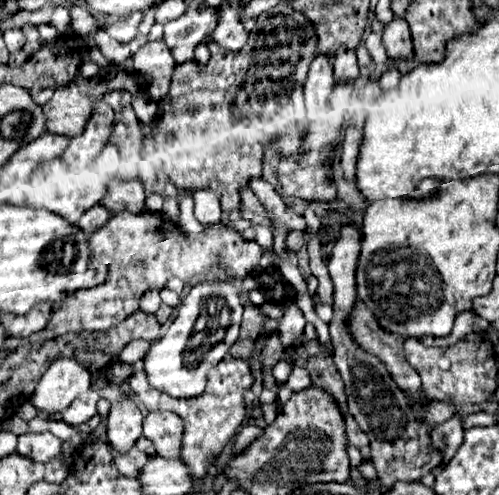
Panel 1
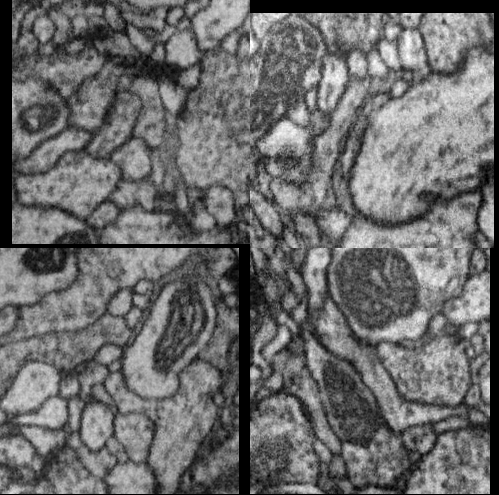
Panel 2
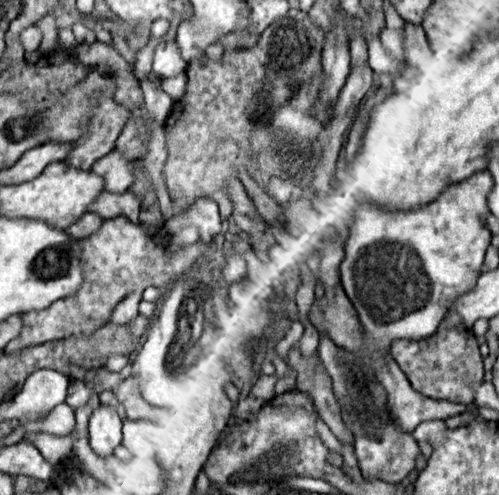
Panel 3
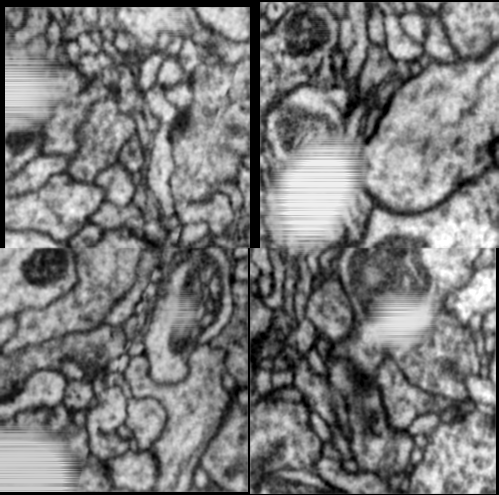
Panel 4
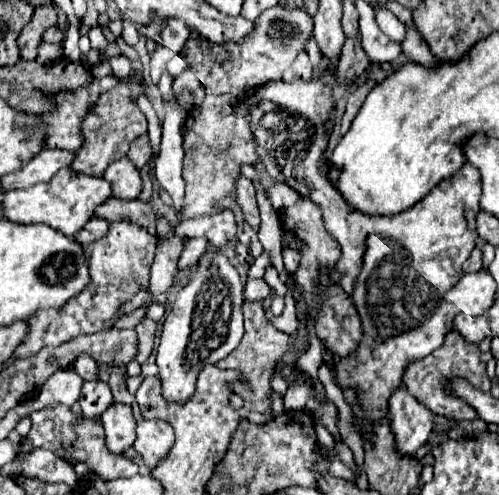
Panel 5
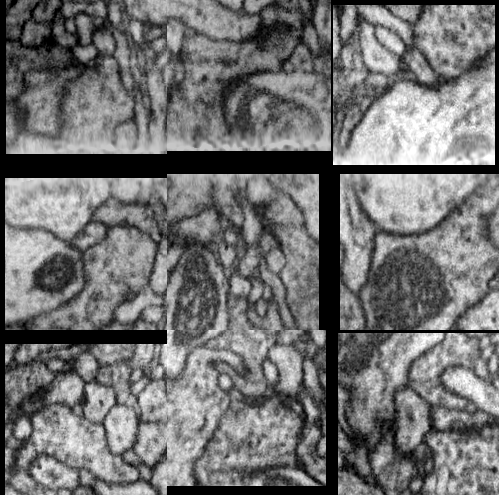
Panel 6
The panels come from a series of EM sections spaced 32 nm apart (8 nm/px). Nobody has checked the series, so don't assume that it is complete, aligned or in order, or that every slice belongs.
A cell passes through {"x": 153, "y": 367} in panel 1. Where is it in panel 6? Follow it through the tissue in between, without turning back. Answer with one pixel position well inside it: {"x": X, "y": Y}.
{"x": 190, "y": 320}

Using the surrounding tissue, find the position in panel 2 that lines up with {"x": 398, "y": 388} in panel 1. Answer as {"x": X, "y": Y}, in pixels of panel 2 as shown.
{"x": 371, "y": 391}

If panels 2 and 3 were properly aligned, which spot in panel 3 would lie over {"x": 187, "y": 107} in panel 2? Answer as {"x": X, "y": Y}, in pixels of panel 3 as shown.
{"x": 172, "y": 117}

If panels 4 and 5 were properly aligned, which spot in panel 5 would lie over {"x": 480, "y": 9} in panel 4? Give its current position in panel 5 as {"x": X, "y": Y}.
{"x": 455, "y": 8}

